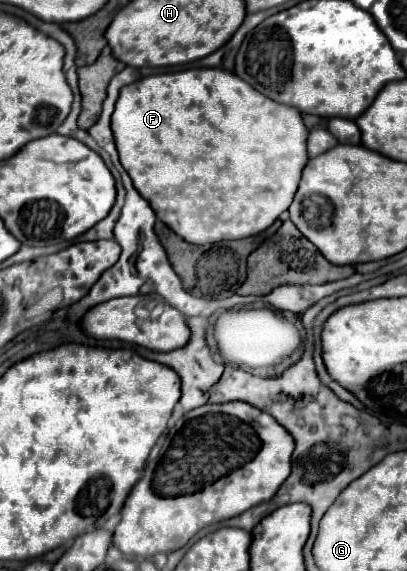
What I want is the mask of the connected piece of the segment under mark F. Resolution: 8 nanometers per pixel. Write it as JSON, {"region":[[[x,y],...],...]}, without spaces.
{"region":[[[212,68],[180,70],[174,74],[148,76],[134,84],[124,86],[120,90],[116,110],[112,114],[112,132],[114,132],[116,148],[120,154],[120,162],[122,162],[124,170],[130,174],[134,188],[140,192],[140,196],[144,196],[144,200],[148,200],[148,204],[152,206],[152,210],[156,212],[156,216],[160,220],[184,220],[184,222],[164,222],[164,224],[190,244],[212,244],[212,242],[222,242],[222,240],[240,240],[240,238],[248,238],[248,236],[256,236],[256,234],[264,232],[292,204],[296,188],[300,184],[302,170],[308,162],[308,152],[306,152],[308,128],[302,122],[302,114],[296,108],[288,108],[288,106],[276,104],[274,100],[268,100],[264,94],[256,92],[250,84],[244,84],[244,80],[240,80],[234,72],[228,72],[228,70],[212,70]]]}

